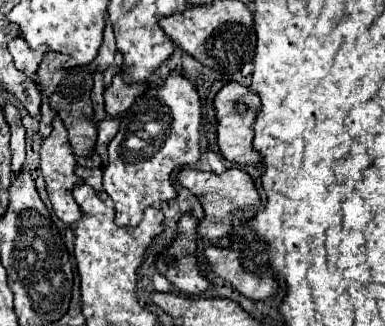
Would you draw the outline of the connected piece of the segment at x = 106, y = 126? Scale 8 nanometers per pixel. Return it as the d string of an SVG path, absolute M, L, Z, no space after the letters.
M106 116L104 120L100 120L98 124L98 140L96 140L96 152L102 156L102 162L106 164L106 146L110 144L110 140L116 136L118 126L120 126L120 116L112 118Z

